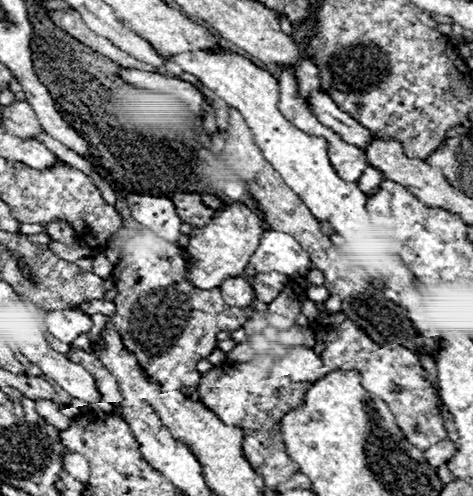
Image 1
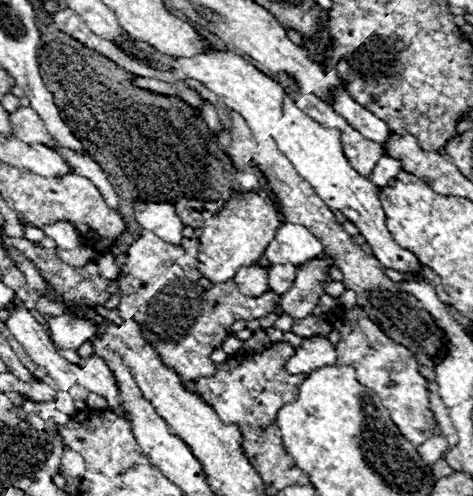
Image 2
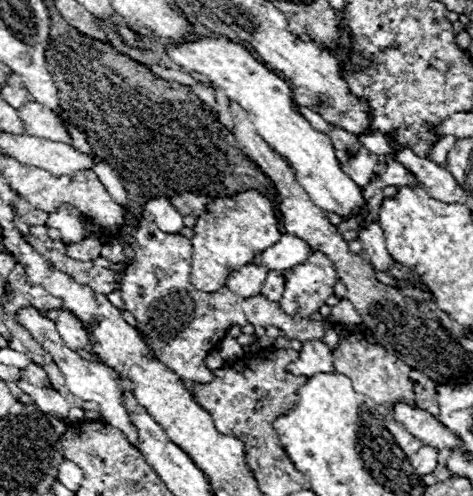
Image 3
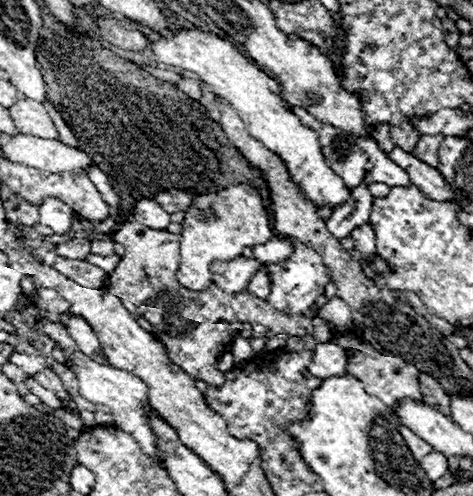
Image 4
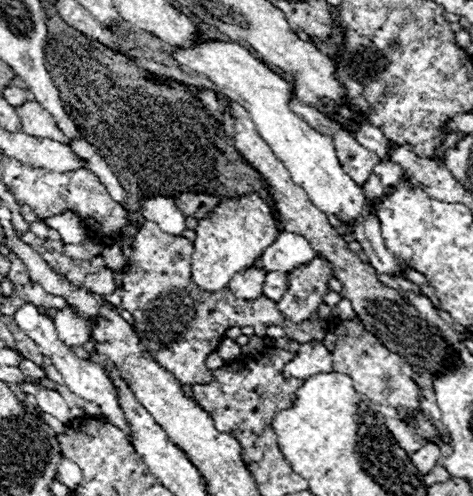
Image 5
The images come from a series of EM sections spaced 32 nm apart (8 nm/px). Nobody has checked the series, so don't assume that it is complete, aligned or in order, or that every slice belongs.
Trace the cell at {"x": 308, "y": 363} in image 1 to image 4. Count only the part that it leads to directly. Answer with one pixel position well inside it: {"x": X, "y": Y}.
{"x": 328, "y": 361}

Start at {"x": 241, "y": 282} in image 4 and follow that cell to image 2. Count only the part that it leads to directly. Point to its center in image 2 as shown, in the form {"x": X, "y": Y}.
{"x": 254, "y": 281}

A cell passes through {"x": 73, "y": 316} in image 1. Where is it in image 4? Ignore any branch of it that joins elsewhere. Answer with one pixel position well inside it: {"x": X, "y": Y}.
{"x": 78, "y": 328}

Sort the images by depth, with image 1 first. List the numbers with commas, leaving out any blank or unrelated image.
1, 2, 5, 3, 4

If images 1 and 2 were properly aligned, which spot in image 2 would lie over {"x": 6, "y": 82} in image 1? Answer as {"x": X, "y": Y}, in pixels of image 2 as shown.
{"x": 11, "y": 87}

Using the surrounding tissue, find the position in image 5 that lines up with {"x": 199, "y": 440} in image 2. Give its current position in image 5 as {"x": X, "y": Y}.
{"x": 194, "y": 447}

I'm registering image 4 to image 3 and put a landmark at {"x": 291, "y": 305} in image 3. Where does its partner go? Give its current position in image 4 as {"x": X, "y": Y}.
{"x": 280, "y": 302}

